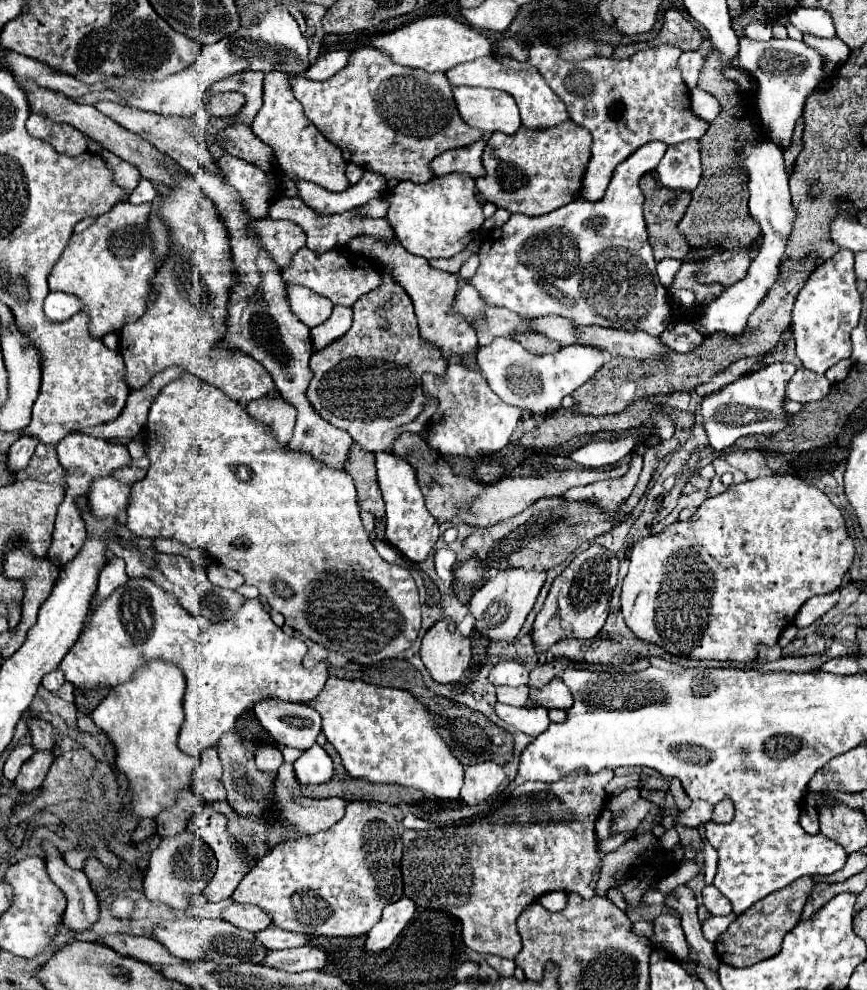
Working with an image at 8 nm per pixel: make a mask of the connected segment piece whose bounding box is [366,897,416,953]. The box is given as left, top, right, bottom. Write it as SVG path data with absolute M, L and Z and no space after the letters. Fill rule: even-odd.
M402 897L396 903L386 905L380 923L376 923L376 927L368 933L366 951L382 953L384 949L388 949L398 937L398 933L408 925L414 911L416 911L416 905L408 897Z

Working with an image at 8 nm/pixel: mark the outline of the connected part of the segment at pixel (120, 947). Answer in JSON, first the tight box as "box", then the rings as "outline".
{"box":[102,933,184,965],"outline":[[[112,933],[102,937],[104,945],[114,949],[122,957],[134,957],[138,961],[150,965],[170,965],[170,963],[184,963],[182,959],[174,959],[158,941],[152,937],[134,937],[124,933]]]}

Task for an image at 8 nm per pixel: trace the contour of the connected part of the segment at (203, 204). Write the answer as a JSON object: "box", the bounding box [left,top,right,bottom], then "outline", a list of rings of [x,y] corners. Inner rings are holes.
{"box":[118,173,274,405],"outline":[[[186,173],[178,187],[170,191],[170,197],[164,199],[160,215],[172,229],[172,249],[154,279],[158,293],[152,295],[148,311],[142,319],[120,331],[118,351],[126,363],[126,385],[140,389],[152,375],[166,367],[180,365],[242,405],[264,397],[274,389],[270,373],[256,359],[238,349],[230,355],[230,349],[214,347],[226,333],[226,303],[234,285],[234,263],[222,217],[204,195],[202,187],[198,187],[198,181]]]}

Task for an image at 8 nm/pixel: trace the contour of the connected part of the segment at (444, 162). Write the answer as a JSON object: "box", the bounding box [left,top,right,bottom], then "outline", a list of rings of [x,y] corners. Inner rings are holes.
{"box":[430,137,488,177],"outline":[[[482,137],[480,141],[476,141],[472,145],[444,151],[430,163],[434,175],[446,175],[446,173],[468,173],[470,177],[484,175],[480,157],[482,157],[482,149],[484,149],[486,141],[488,139]]]}

